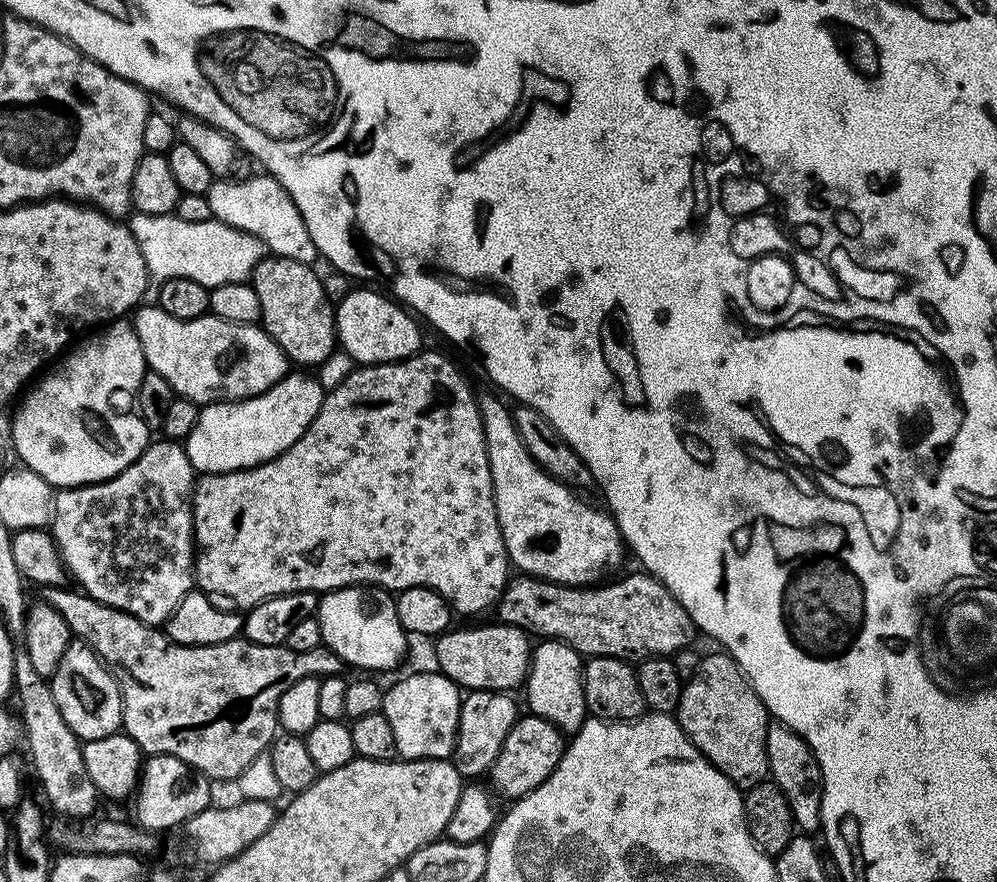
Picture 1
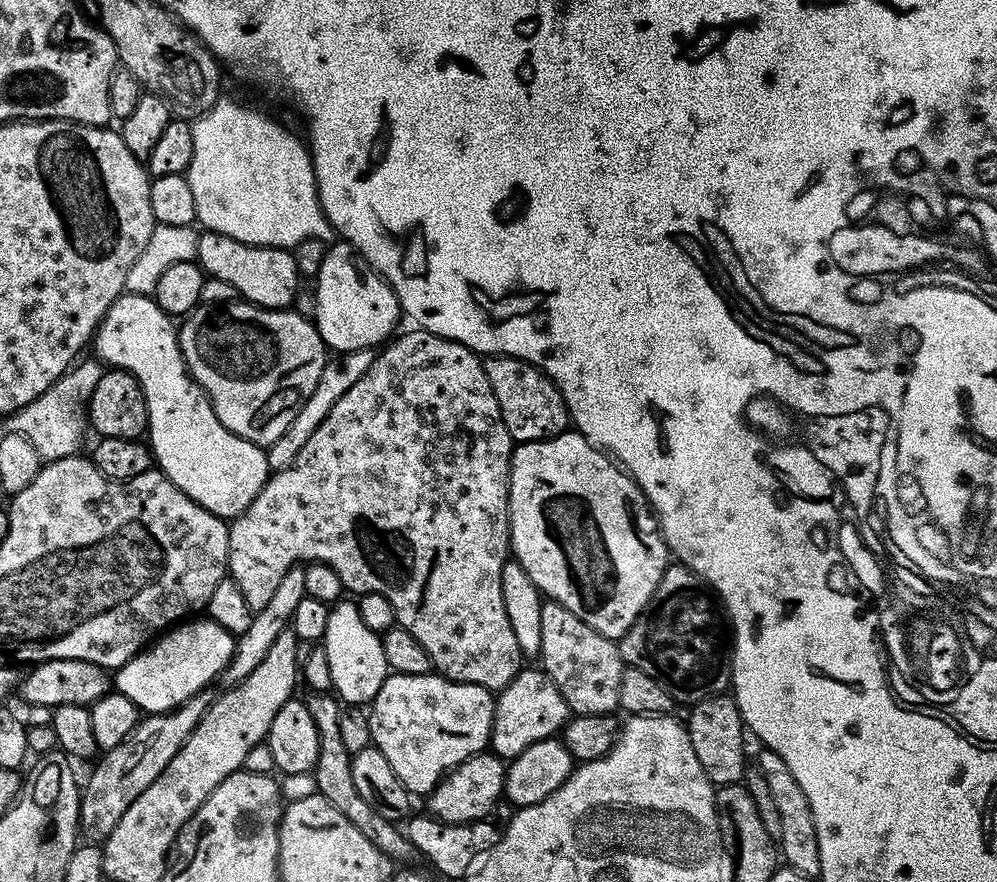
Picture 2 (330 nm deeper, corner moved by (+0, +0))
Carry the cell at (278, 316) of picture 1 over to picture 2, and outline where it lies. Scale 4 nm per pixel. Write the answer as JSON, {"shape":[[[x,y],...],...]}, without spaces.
{"shape":[[[199,233],[195,259],[208,276],[222,278],[234,286],[237,297],[260,308],[291,309],[296,293],[302,287],[302,275],[293,253],[287,248],[258,248],[246,242],[238,242],[226,234]]]}

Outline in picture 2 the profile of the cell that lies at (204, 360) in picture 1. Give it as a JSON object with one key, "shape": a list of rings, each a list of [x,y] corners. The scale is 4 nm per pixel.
{"shape":[[[247,302],[201,306],[188,313],[179,325],[178,335],[188,374],[207,394],[218,422],[226,430],[261,446],[278,442],[278,437],[286,434],[286,426],[294,422],[294,414],[314,394],[326,359],[326,345],[315,323],[286,308],[260,308]]]}

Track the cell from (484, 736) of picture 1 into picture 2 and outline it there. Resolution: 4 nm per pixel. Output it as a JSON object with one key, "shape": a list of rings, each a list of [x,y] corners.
{"shape":[[[521,667],[519,674],[506,687],[499,689],[494,703],[496,709],[492,719],[490,748],[505,762],[518,758],[518,754],[522,754],[522,750],[527,750],[528,747],[534,746],[534,742],[553,739],[570,719],[566,698],[562,698],[562,694],[558,694],[558,686],[554,686],[552,679],[539,667]]]}

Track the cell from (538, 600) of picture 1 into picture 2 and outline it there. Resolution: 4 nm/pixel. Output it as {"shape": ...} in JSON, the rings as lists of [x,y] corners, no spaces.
{"shape":[[[679,562],[669,563],[664,577],[658,582],[650,602],[638,614],[634,626],[618,641],[620,656],[629,668],[637,668],[645,674],[659,676],[662,686],[676,704],[694,705],[708,696],[719,696],[729,691],[732,683],[732,659],[734,658],[734,633],[725,608],[716,591],[700,577]]]}

